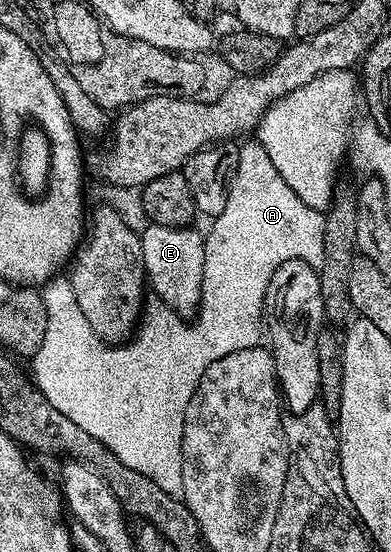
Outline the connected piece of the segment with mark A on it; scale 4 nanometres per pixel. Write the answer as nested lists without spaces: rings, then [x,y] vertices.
[[[258,142],[240,147],[238,153],[239,161],[231,177],[231,187],[227,189],[225,210],[210,221],[211,229],[205,232],[203,302],[192,322],[178,316],[163,300],[151,298],[146,301],[133,338],[116,346],[100,340],[89,322],[85,322],[85,314],[81,314],[81,306],[77,306],[77,294],[73,294],[73,286],[66,275],[55,276],[41,288],[49,326],[41,350],[29,360],[35,387],[58,412],[69,418],[69,422],[77,422],[85,434],[93,434],[97,442],[109,446],[129,470],[153,478],[165,494],[177,497],[182,497],[185,486],[181,474],[185,410],[201,382],[201,374],[218,359],[256,347],[262,341],[267,290],[280,266],[290,260],[303,260],[318,269],[325,258],[324,213],[313,206],[305,206],[305,202],[289,190],[289,182],[277,174],[277,166],[269,162],[269,154],[265,154]]]

